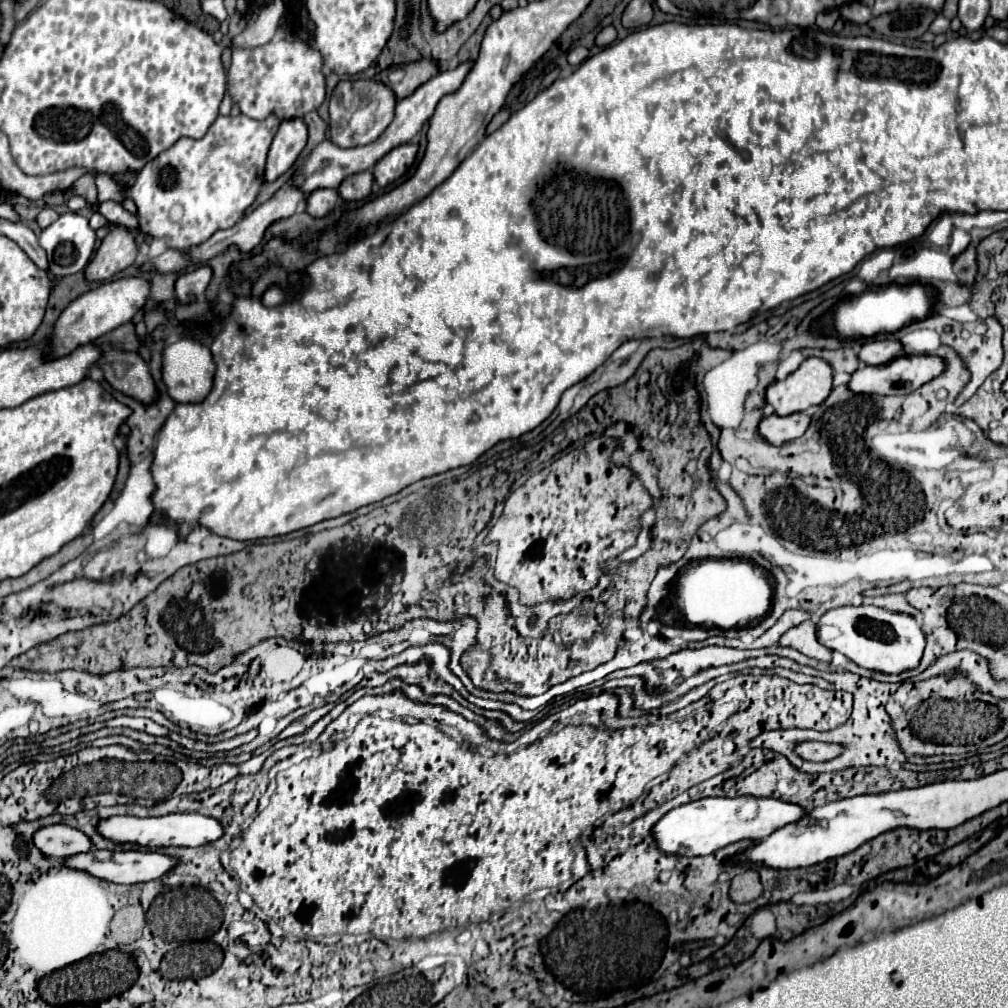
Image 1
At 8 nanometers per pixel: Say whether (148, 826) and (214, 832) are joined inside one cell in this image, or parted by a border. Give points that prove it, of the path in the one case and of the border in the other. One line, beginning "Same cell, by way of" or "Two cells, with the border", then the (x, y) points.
Same cell, by way of (181, 830)

